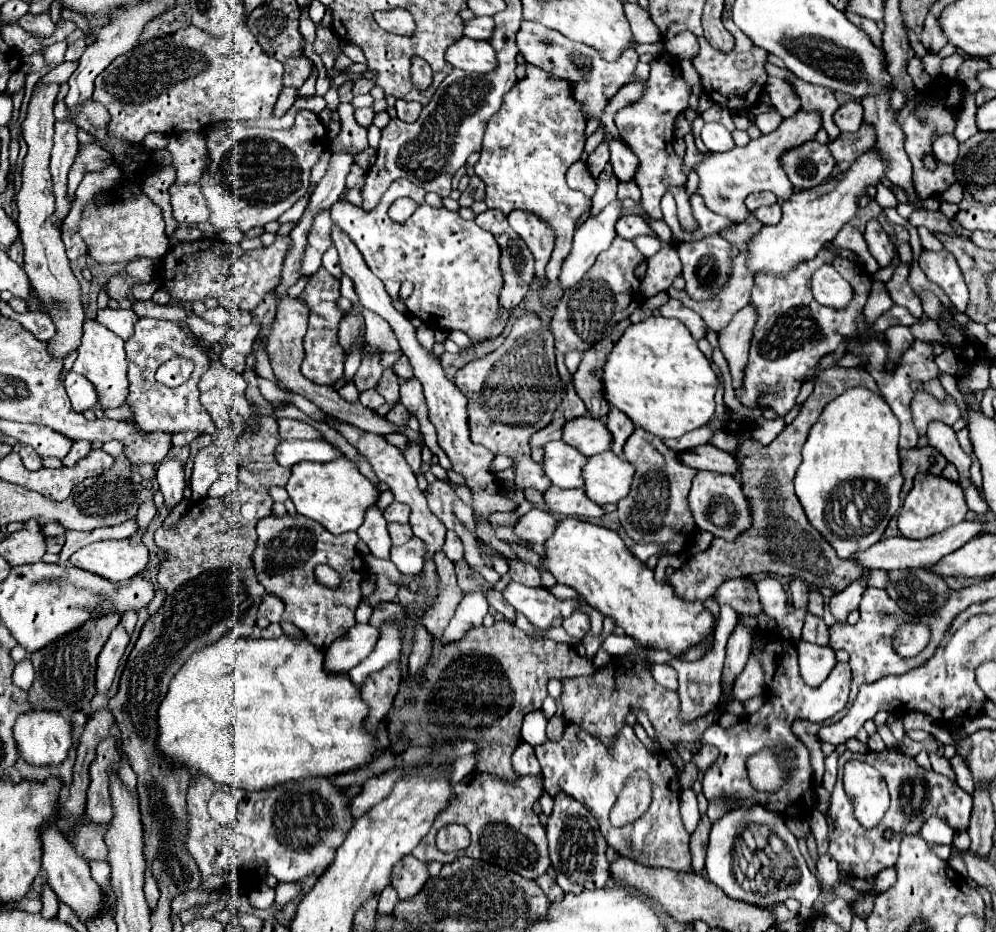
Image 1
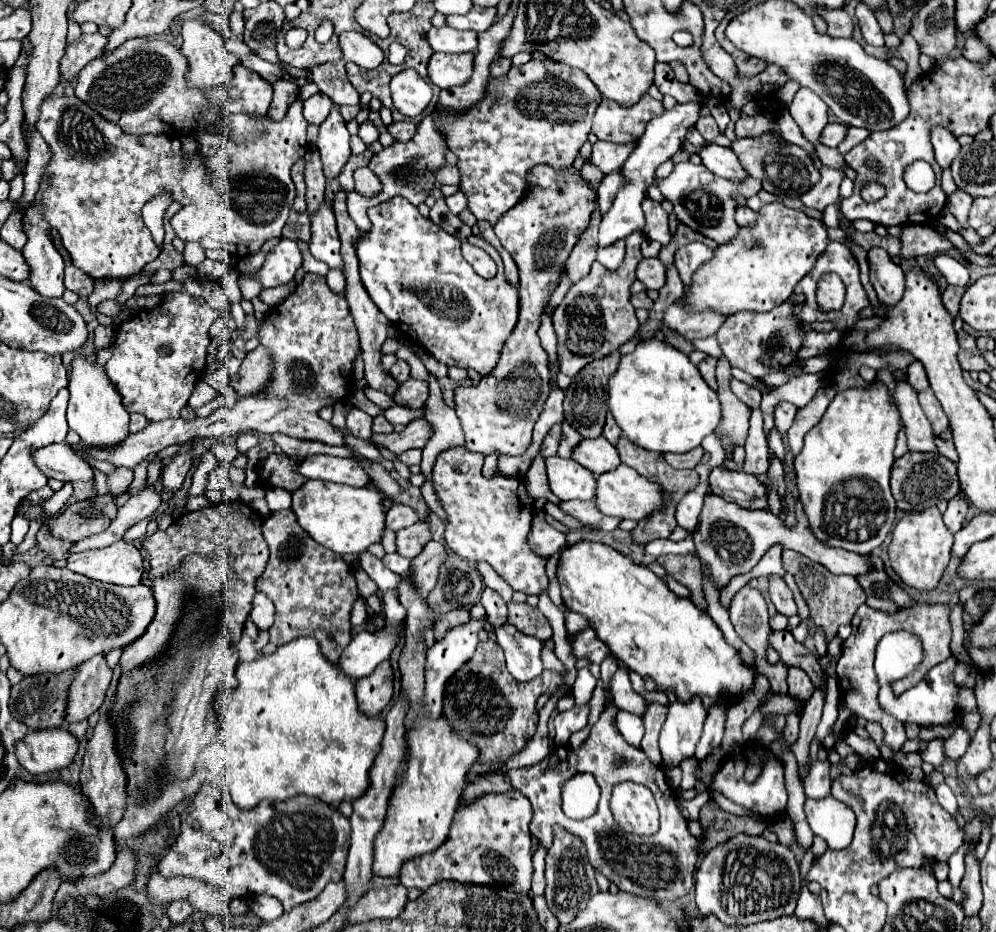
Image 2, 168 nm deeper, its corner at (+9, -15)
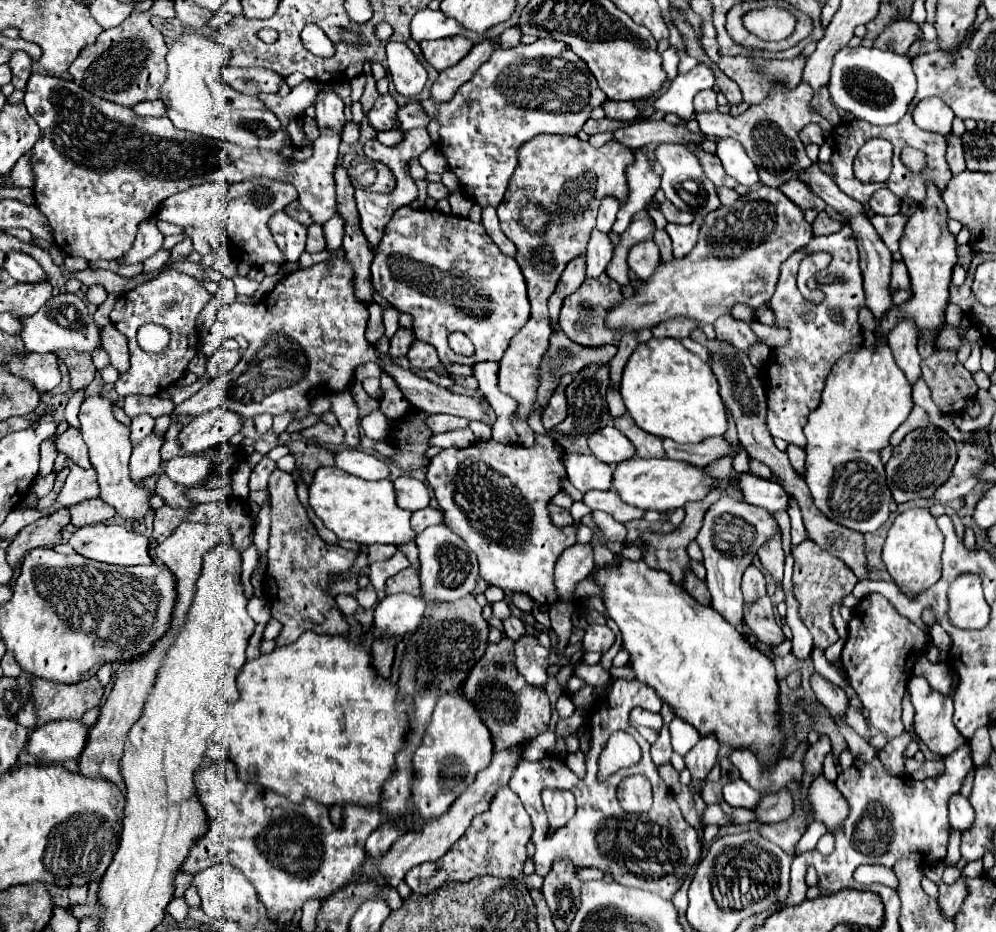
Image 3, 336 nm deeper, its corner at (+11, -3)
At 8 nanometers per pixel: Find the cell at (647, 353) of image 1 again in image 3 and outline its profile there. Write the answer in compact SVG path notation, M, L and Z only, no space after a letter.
M652 338L630 356L622 374L622 398L634 422L648 434L696 444L728 430L728 416L718 394L718 382L710 366L688 352L680 340Z

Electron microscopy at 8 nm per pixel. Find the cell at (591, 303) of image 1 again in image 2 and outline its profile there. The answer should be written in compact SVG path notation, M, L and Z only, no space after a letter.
M632 232L626 238L626 258L624 262L614 270L608 272L608 268L602 268L602 264L594 262L590 268L590 274L584 276L582 280L578 280L566 294L566 298L562 300L562 304L554 310L552 314L552 324L554 330L558 334L558 356L560 356L560 372L566 376L576 376L580 368L584 368L586 364L590 364L596 358L604 358L608 356L612 350L616 350L618 346L622 346L624 342L628 342L640 328L638 320L636 320L636 312L634 306L630 304L630 286L636 280L636 266L642 260L640 254L640 244L644 242L642 232Z

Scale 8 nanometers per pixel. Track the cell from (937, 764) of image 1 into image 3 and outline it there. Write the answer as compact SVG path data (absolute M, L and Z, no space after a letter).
M952 796L952 800L950 800L952 828L958 830L960 834L964 834L968 828L972 828L972 820L974 820L974 812L972 812L972 806L968 804L968 800L964 796Z

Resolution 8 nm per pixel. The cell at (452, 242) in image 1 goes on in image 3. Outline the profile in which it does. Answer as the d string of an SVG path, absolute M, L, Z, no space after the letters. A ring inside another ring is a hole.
M402 206L396 210L384 238L378 244L378 252L372 262L372 284L394 308L414 318L414 334L418 340L430 342L444 366L448 364L474 364L484 360L500 360L506 352L512 336L528 322L530 304L526 294L526 282L520 266L514 258L504 256L492 238L484 232L482 224L468 218L444 214L440 210ZM452 332L464 332L476 346L474 356L460 356L448 346Z

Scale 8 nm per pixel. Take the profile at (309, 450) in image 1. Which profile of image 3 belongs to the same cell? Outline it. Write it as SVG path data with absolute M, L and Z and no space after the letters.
M342 448L336 452L336 466L364 480L384 480L390 476L390 468L378 456L370 452L360 452L352 448Z

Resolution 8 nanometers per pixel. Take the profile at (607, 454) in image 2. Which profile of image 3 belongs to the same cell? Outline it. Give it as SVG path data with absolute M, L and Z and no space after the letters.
M606 426L588 438L592 454L606 464L620 464L636 454L634 444L614 426Z

